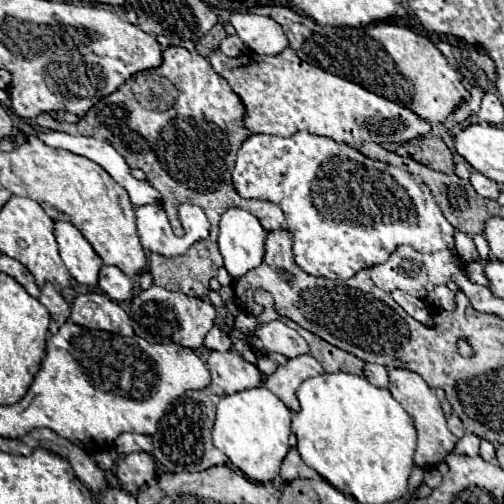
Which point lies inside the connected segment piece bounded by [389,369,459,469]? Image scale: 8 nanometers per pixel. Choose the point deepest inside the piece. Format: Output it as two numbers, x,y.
434,441

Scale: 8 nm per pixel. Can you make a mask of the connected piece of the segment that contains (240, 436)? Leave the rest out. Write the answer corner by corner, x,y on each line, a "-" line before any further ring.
265,387
225,395
217,405
213,445
221,449
229,457
229,461
249,479
255,479
259,483
269,483
279,475
281,461
289,451
289,433
291,411
277,395
273,395

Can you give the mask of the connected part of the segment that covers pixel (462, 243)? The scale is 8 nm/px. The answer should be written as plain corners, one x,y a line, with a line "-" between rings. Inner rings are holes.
459,231
455,233
455,253
457,253
463,261
467,261
467,263
479,259
473,239
471,239
469,235
465,235
465,233
459,233

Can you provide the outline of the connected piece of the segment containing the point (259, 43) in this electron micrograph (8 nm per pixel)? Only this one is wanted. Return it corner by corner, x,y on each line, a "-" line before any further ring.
233,13
231,25
235,27
245,47
259,55
277,55
289,45
281,25
277,25
277,21
273,21
271,17
259,17
253,13

